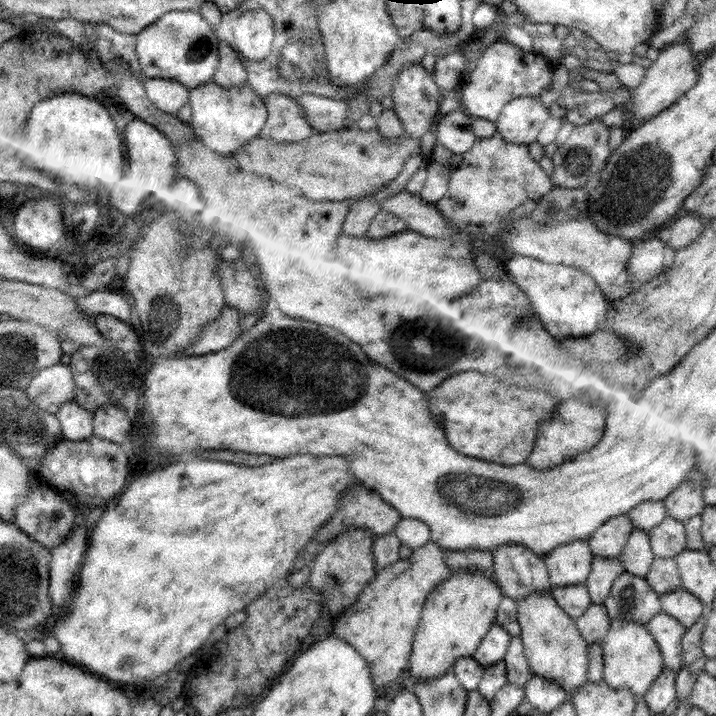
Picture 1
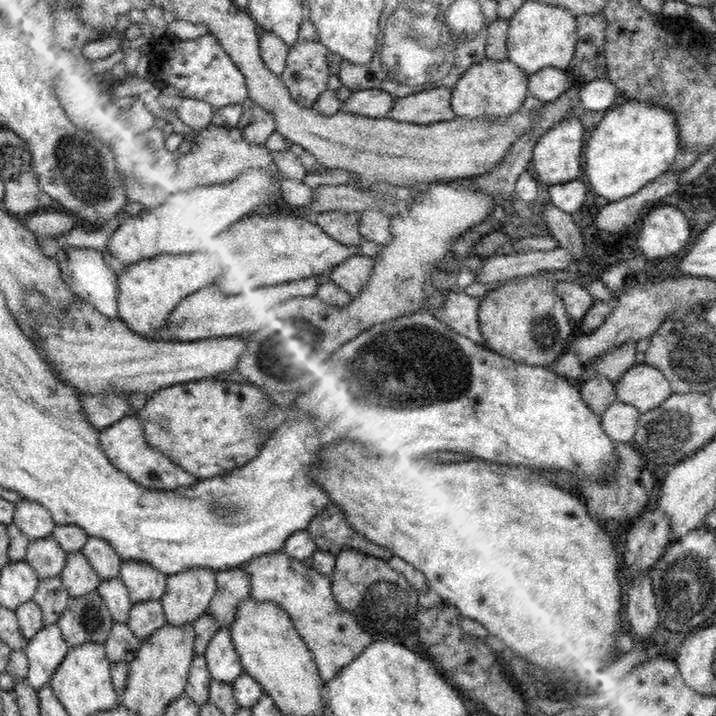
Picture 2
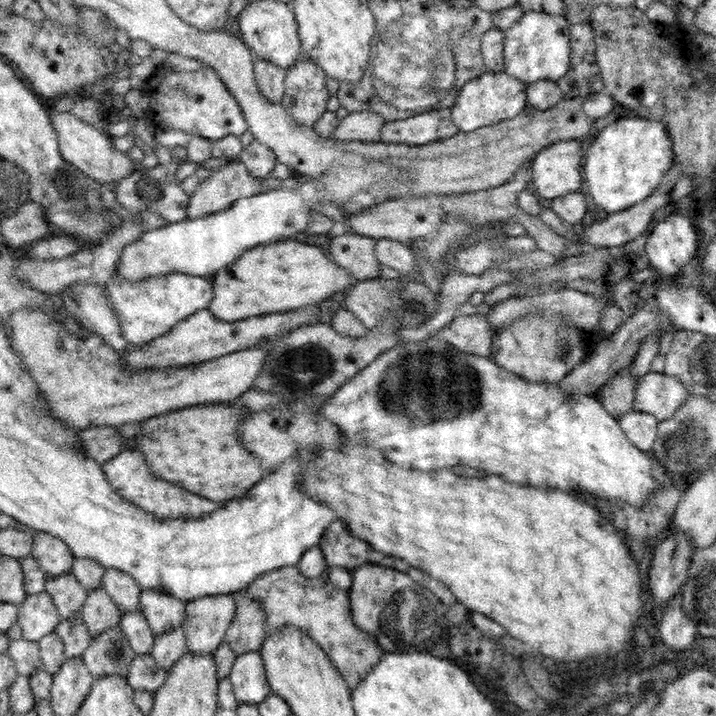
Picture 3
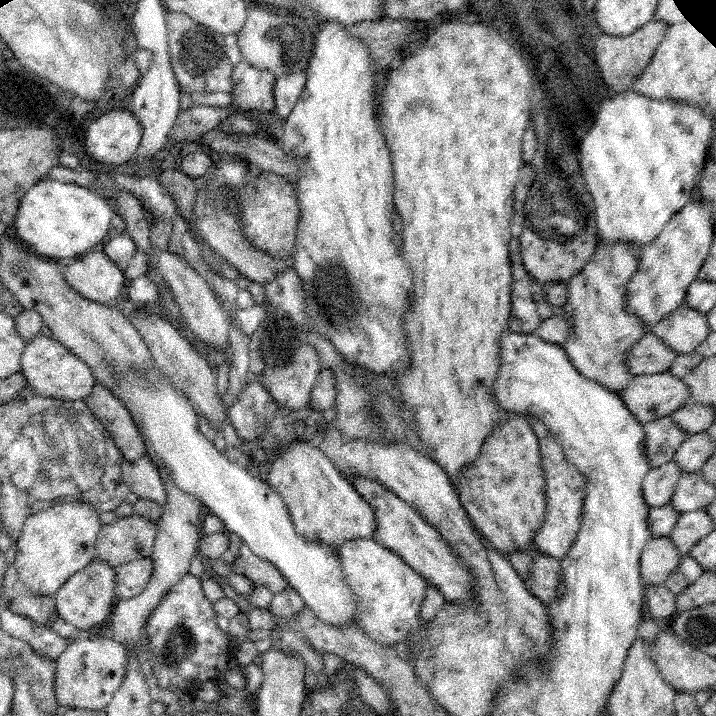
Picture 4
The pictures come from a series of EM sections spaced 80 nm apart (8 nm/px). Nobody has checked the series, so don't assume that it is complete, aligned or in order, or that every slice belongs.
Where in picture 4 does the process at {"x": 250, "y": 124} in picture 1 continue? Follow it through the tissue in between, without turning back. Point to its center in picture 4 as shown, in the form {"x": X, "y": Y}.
{"x": 48, "y": 367}

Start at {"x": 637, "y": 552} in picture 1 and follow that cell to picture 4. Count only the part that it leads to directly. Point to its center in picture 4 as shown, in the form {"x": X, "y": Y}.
{"x": 692, "y": 491}

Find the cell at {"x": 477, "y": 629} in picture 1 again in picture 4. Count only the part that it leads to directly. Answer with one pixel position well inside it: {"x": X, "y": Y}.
{"x": 669, "y": 261}

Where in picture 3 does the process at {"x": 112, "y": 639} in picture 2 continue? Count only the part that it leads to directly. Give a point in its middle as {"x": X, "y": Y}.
{"x": 146, "y": 675}

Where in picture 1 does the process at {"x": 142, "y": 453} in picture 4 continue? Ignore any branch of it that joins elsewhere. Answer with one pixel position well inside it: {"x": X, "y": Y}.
{"x": 286, "y": 123}

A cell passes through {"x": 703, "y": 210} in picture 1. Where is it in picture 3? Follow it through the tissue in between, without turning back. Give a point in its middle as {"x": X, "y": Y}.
{"x": 26, "y": 227}

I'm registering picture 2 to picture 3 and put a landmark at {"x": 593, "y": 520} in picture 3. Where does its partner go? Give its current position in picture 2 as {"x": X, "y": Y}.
{"x": 567, "y": 510}

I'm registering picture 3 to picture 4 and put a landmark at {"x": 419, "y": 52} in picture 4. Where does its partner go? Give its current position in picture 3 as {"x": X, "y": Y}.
{"x": 618, "y": 563}

